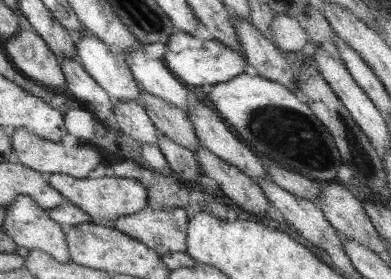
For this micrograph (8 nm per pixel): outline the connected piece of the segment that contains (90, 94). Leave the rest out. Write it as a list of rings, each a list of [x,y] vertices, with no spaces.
[[[77,57],[74,60],[60,60],[60,62],[67,80],[66,93],[82,103],[83,107],[93,113],[100,122],[107,124],[114,108],[109,93],[87,74]]]

